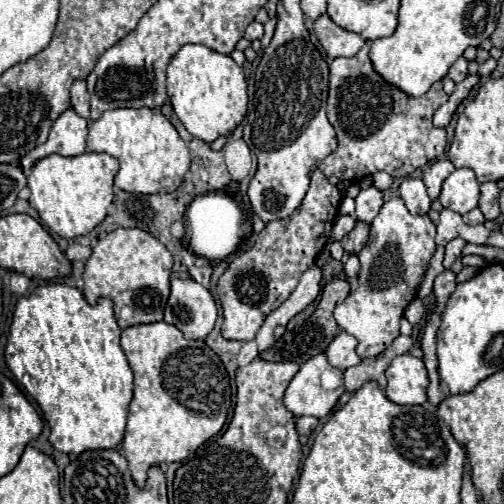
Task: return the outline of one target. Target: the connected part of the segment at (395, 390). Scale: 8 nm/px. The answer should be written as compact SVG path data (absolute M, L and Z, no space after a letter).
M412 355L394 357L386 369L386 397L398 405L424 405L428 375L422 359Z

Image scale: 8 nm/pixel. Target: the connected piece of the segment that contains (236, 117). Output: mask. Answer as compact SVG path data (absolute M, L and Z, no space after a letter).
M184 45L166 69L168 97L174 113L184 123L186 131L206 143L216 141L220 135L232 133L246 117L248 95L246 79L240 65L230 55L218 53L206 45Z

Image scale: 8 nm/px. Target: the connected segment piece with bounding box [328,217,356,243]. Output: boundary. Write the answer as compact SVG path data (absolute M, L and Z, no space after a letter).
M338 217L336 223L334 223L334 227L332 227L332 233L330 233L328 243L332 243L332 241L340 241L340 239L354 227L354 223L356 223L354 217Z

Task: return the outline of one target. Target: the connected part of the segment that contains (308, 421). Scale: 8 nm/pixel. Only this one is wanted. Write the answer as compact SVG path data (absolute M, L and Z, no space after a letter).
M298 417L296 419L296 429L300 435L310 435L316 429L316 425L318 425L316 417L314 419L312 417Z

